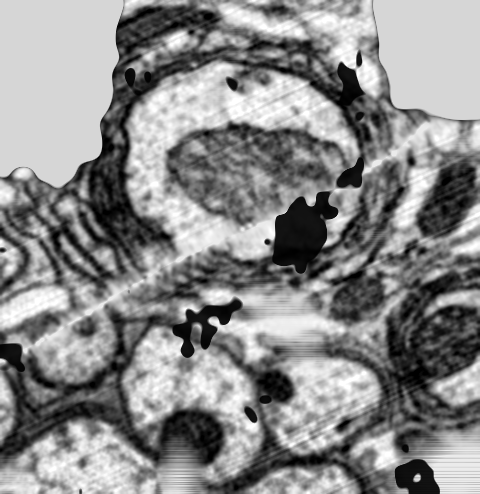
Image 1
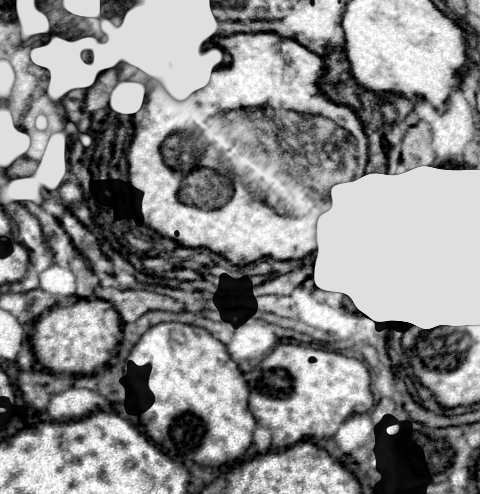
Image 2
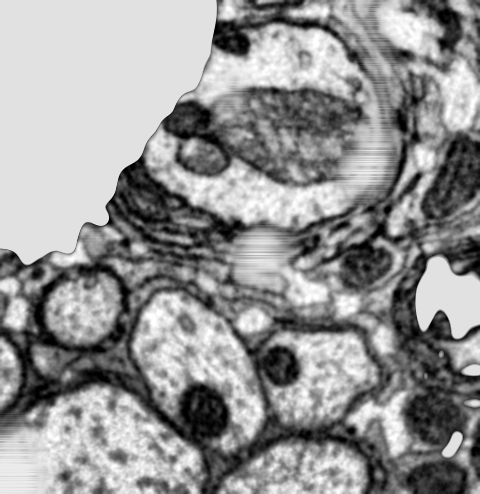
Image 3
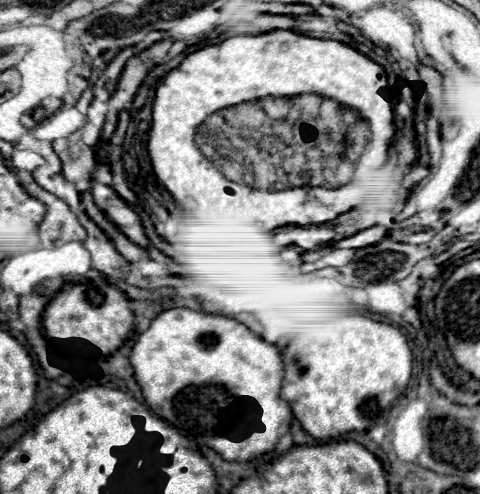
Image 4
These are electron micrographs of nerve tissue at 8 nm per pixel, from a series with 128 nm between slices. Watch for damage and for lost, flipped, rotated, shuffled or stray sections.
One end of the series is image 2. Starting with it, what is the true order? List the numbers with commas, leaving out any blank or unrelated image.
2, 3, 1, 4

